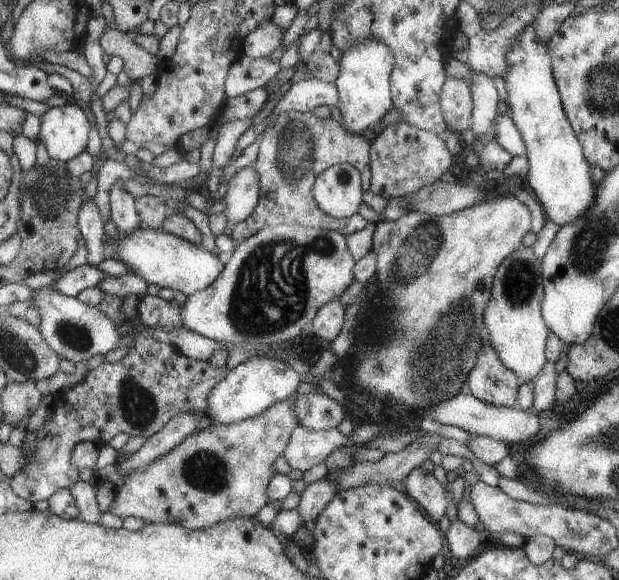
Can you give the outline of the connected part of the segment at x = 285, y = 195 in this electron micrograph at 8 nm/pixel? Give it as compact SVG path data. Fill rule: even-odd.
M280 112L272 118L260 132L260 143L257 153L254 156L254 169L259 175L259 196L253 210L242 220L236 223L231 235L236 244L243 242L254 232L258 232L264 226L275 226L276 224L298 224L309 228L324 228L337 231L347 236L349 233L361 230L366 225L366 220L356 212L347 218L333 218L324 213L316 205L314 198L315 177L323 172L328 166L334 164L348 164L353 166L360 176L360 189L369 189L371 171L369 165L370 145L360 134L348 134L338 125L334 119L320 119L311 112Z

